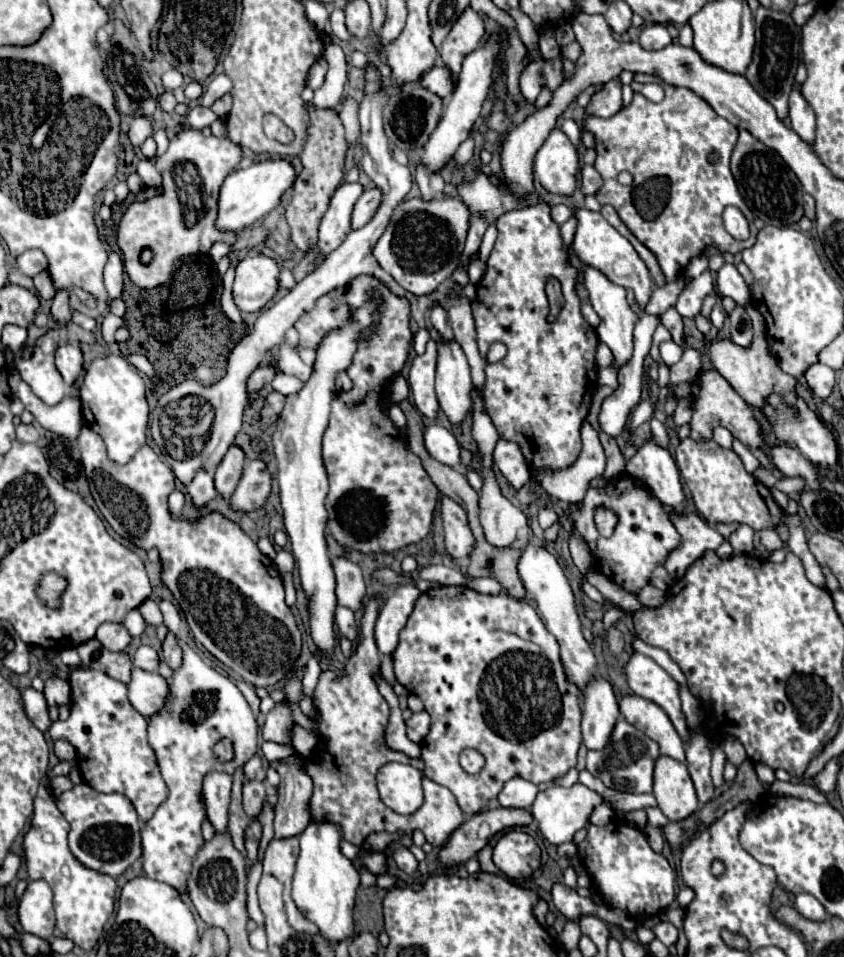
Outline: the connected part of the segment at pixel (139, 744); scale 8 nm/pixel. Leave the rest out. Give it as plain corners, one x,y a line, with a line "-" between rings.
76,668
70,674
70,688
72,688
70,716
68,716
68,720
54,722
50,726
52,740
66,738
76,748
76,764
78,764
78,770
80,770
80,774
82,774
82,778
88,786
92,786
94,790
98,790
102,794
112,794
112,792
124,794
134,804
138,818
142,822
150,820
152,814
156,812
156,808
166,800
168,788
166,788
166,784
160,776
154,750
150,748
150,744
146,740
146,724
148,722
128,702
126,684
110,678
104,672
96,672
96,670
88,670
88,668

